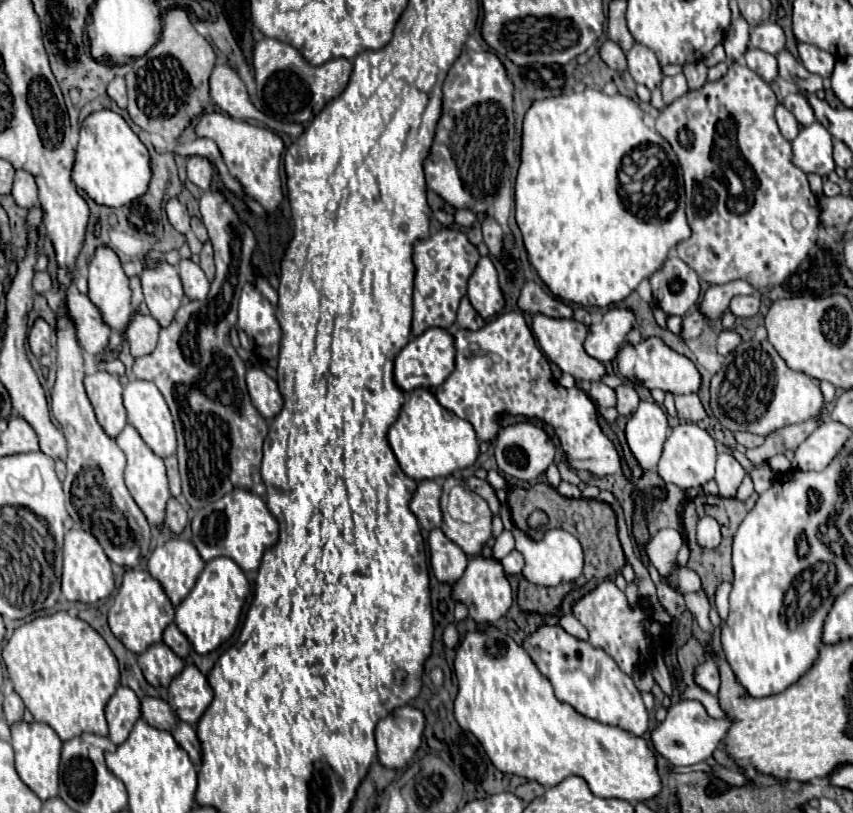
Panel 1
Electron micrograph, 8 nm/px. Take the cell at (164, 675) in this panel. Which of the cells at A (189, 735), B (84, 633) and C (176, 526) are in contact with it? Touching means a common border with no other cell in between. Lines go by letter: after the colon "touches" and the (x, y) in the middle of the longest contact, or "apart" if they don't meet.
A: apart
B: apart
C: apart

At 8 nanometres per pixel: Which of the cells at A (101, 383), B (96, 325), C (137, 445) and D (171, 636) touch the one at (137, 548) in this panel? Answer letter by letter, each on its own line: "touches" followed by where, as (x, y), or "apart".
A: touches (93, 409)
B: touches (74, 326)
C: touches (126, 485)
D: apart

